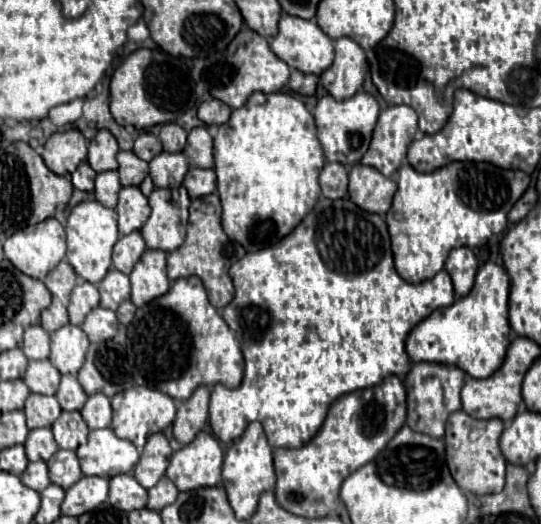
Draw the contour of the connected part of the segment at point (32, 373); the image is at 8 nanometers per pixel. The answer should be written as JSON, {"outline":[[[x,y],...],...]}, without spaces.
{"outline":[[[48,359],[30,361],[22,379],[32,393],[54,395],[58,389],[58,383],[60,383],[60,371]]]}

